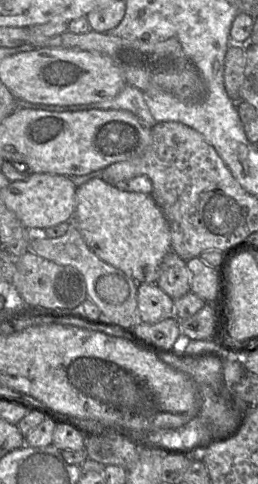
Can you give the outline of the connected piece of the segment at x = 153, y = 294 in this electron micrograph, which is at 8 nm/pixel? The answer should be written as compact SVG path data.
M138 283L138 321L155 324L174 316L174 300L155 283Z

